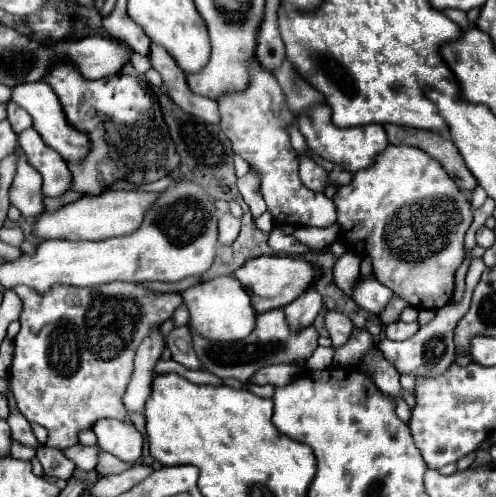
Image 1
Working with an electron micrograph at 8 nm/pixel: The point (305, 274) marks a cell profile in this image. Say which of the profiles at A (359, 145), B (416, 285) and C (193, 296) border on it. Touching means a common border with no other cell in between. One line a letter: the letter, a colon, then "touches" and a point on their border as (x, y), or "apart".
A: apart
B: apart
C: touches (248, 292)

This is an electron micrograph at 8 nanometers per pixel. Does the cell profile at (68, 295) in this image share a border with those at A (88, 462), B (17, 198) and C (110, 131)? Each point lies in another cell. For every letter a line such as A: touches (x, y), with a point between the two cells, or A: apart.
A: touches (71, 446)
B: apart
C: apart

